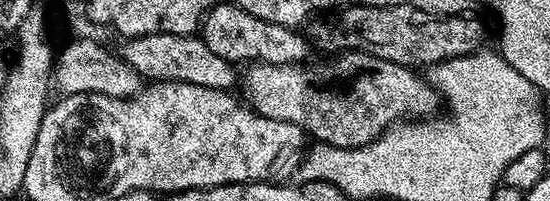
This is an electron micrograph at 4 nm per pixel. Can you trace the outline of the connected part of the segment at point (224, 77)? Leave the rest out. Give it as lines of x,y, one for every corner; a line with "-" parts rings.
148,34
132,36
120,48
120,55
138,71
138,75
150,82
159,80
175,80
188,82
205,88
233,89
236,84
236,72
231,61
220,58
220,54
212,54
208,46
197,35
177,36
176,34

